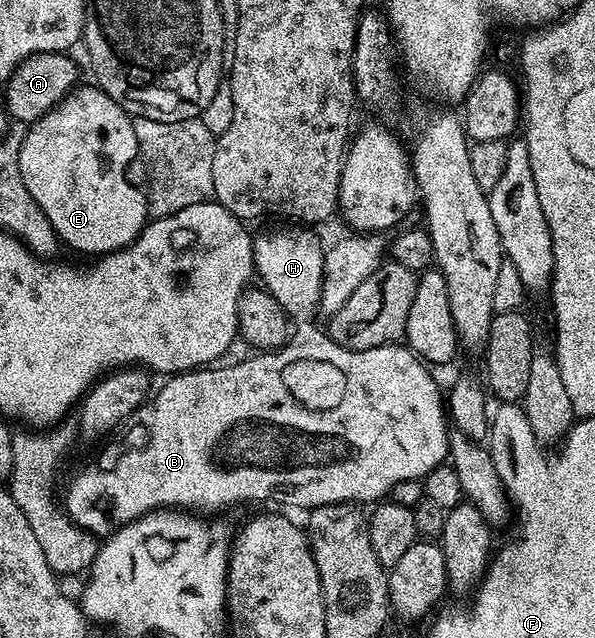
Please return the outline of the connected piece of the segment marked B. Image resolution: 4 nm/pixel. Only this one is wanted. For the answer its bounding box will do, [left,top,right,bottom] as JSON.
[64,329,450,535]

